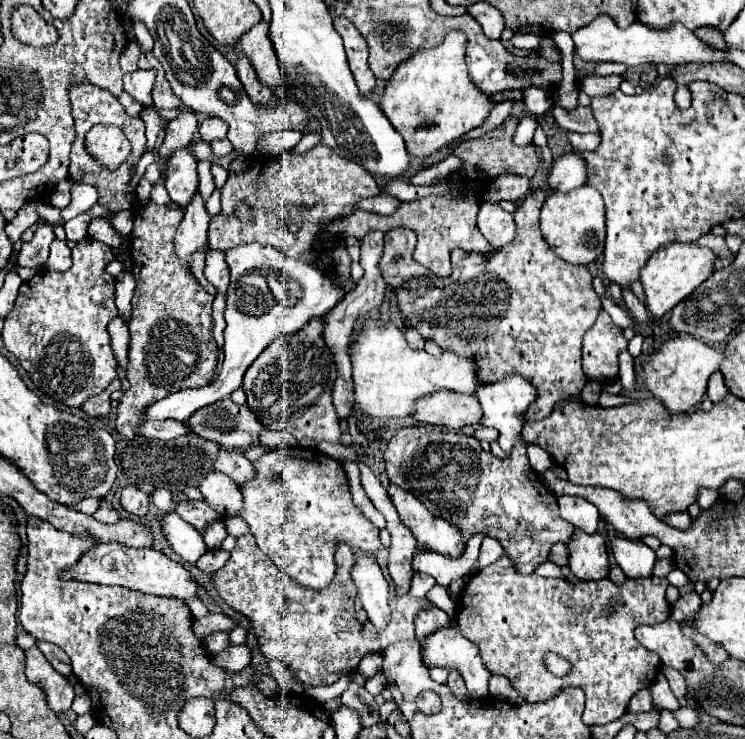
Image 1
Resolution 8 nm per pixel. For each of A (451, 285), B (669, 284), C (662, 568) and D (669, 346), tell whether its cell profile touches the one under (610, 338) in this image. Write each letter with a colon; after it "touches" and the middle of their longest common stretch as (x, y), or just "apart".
A: touches (581, 347)
B: apart
C: apart
D: apart

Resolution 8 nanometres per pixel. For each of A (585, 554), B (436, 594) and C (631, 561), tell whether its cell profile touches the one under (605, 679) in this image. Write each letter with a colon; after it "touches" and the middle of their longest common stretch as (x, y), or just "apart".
A: touches (594, 580)
B: touches (455, 607)
C: touches (640, 578)

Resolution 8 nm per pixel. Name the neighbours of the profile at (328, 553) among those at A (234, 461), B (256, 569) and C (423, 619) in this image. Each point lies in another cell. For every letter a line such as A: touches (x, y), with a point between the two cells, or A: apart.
A: touches (250, 479)
B: touches (292, 577)
C: apart

